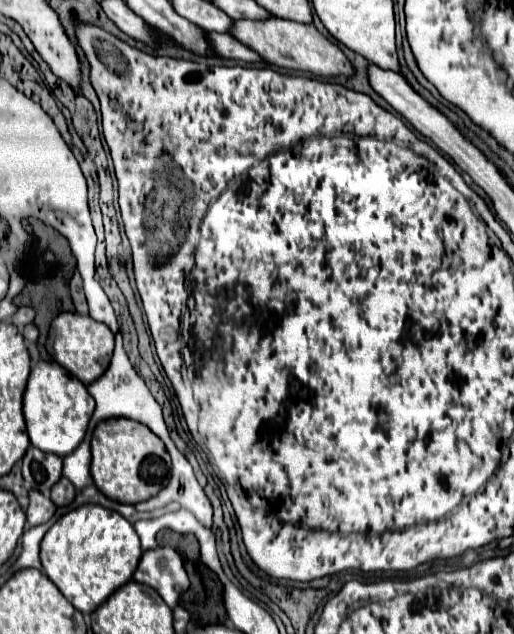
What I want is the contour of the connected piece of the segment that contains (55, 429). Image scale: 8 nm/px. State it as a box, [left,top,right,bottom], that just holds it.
[23,360,95,456]

